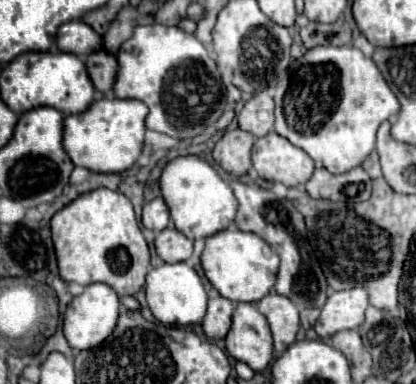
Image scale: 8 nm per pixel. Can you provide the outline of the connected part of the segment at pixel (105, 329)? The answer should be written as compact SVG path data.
M90 284L80 296L76 296L68 304L66 316L64 316L64 336L68 344L76 350L94 348L112 334L112 330L116 328L118 316L120 316L120 296L108 284Z

